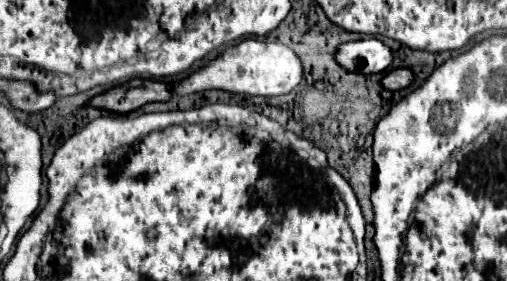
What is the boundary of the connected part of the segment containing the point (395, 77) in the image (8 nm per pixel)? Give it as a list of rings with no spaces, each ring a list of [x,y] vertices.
[[[394,69],[394,71],[390,71],[388,75],[384,75],[380,83],[384,85],[384,89],[398,91],[398,89],[408,87],[408,85],[412,83],[412,79],[414,79],[412,71],[408,71],[408,69]]]

